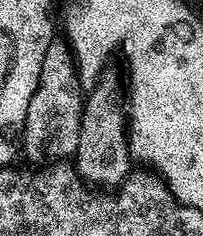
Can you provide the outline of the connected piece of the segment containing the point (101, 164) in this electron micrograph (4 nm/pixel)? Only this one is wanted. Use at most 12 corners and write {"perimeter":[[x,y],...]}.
{"perimeter":[[123,84],[84,99],[77,175],[116,190],[131,175]]}

